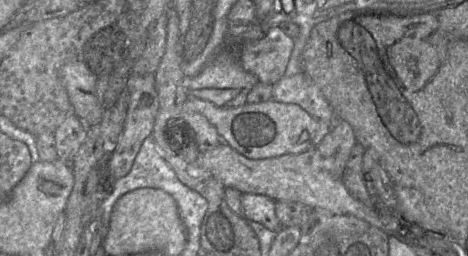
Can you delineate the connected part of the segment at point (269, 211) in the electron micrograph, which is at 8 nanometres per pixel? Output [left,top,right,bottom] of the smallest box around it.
[241,193,282,232]

